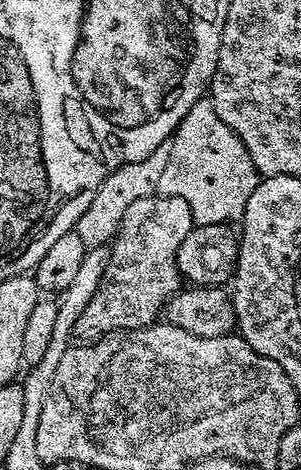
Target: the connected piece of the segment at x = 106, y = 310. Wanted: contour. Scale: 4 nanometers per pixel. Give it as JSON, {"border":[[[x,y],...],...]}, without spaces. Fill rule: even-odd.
{"border":[[[155,194],[132,202],[109,245],[110,257],[98,289],[80,314],[77,327],[87,328],[93,334],[109,334],[155,323],[166,301],[183,287],[176,254],[180,242],[195,227],[188,202],[182,198]]]}

